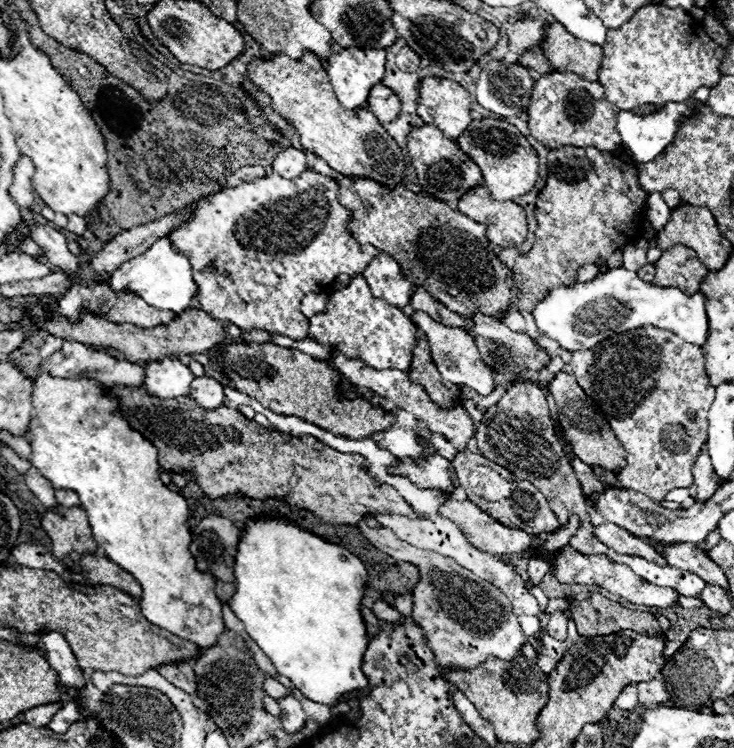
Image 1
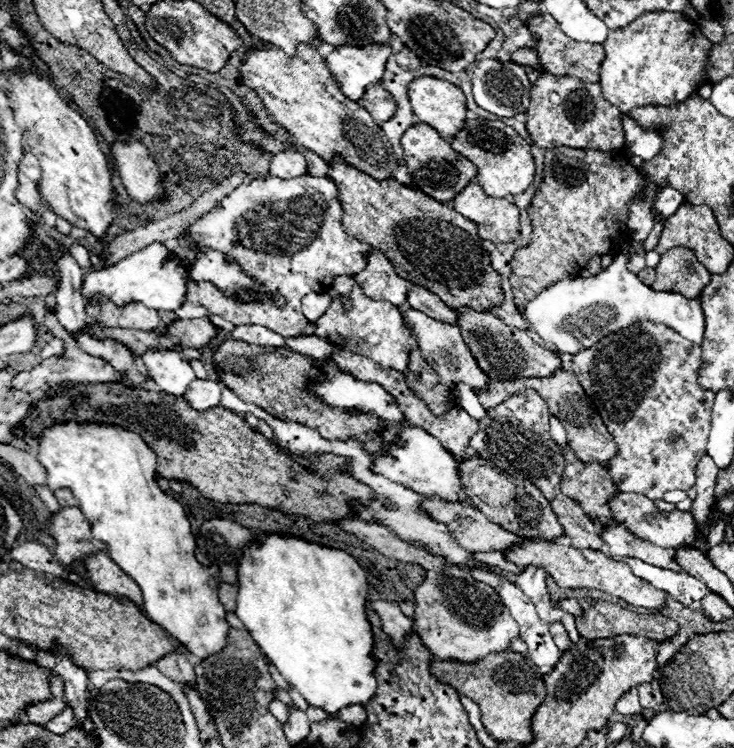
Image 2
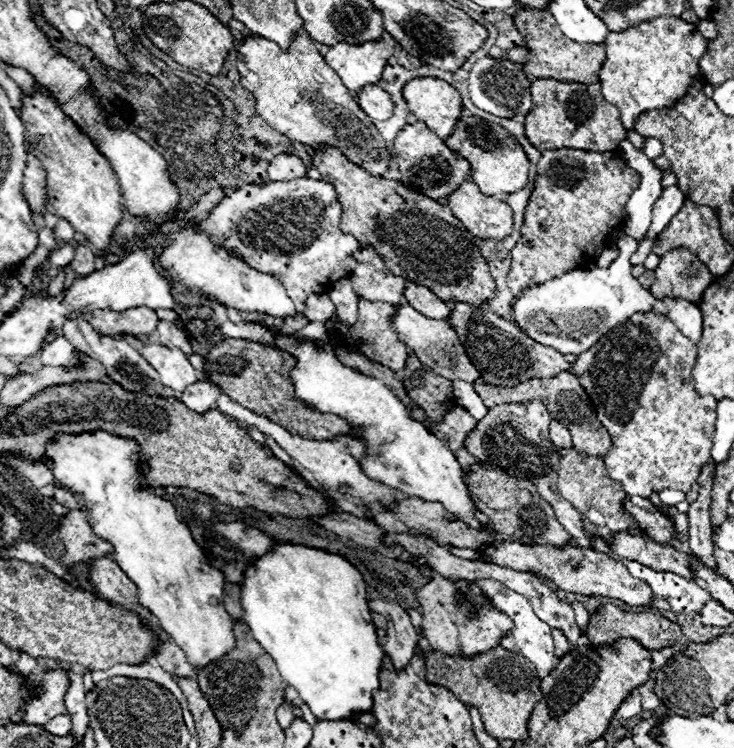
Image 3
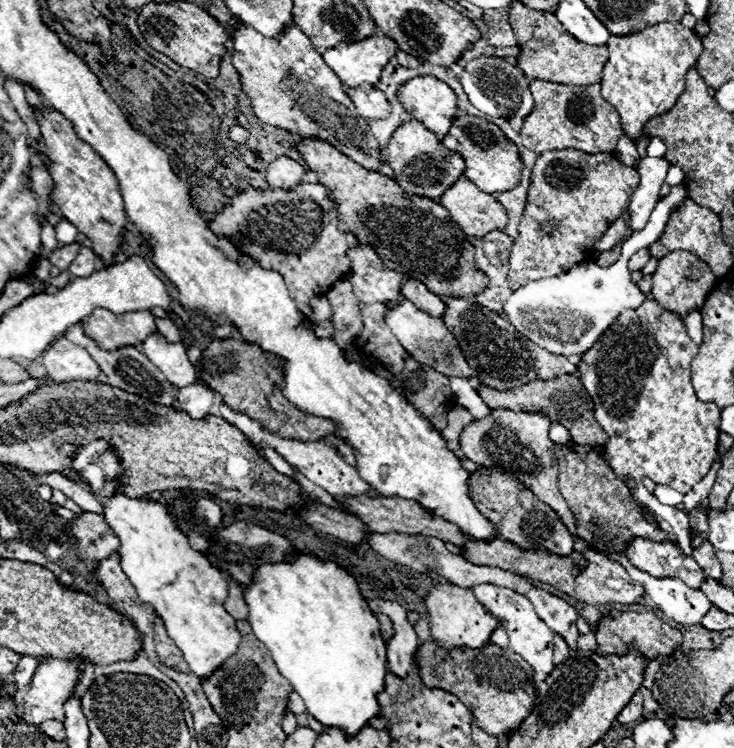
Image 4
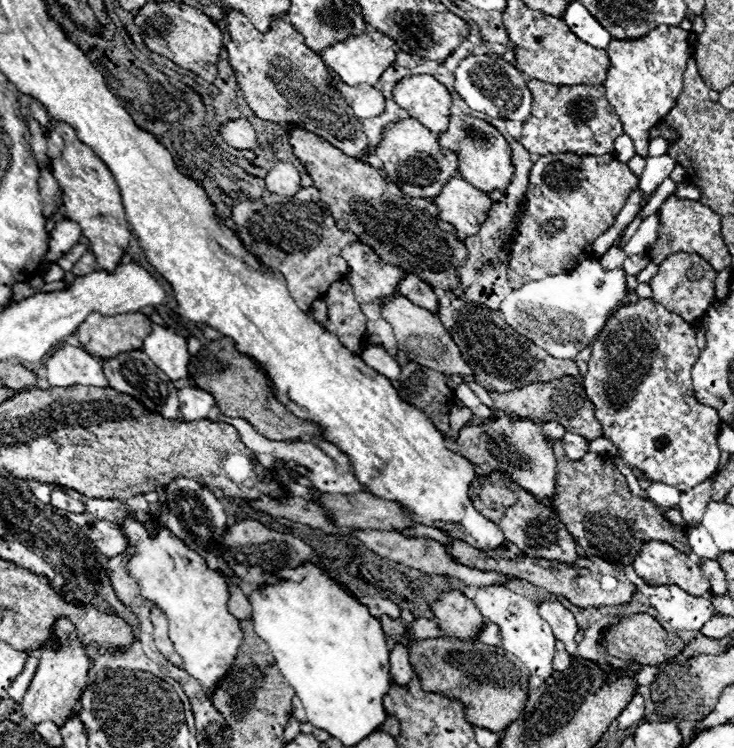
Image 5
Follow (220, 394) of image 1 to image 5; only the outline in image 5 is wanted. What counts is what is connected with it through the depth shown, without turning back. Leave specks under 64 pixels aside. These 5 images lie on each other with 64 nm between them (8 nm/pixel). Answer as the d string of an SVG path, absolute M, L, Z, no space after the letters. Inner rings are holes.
M186 386L178 390L178 398L180 398L180 412L190 422L206 418L208 410L214 406L214 396L196 386Z

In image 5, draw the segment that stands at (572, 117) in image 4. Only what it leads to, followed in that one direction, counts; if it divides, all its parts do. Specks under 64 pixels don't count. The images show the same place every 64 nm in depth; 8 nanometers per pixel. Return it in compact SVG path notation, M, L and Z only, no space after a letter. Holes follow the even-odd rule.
M530 80L528 88L532 92L532 114L524 122L520 144L530 154L592 154L602 156L614 152L614 142L624 134L622 122L616 110L608 104L602 86L554 86L542 80Z

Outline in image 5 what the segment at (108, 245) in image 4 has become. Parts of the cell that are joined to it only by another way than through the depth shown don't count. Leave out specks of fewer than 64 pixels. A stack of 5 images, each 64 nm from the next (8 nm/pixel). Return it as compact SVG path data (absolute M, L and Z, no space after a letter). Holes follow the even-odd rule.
M52 120L50 130L46 132L46 142L50 168L62 190L64 216L76 222L82 234L90 240L90 250L96 256L100 270L112 272L120 264L120 258L130 240L130 226L126 222L122 196L112 172L86 144L76 138L74 128L66 122Z

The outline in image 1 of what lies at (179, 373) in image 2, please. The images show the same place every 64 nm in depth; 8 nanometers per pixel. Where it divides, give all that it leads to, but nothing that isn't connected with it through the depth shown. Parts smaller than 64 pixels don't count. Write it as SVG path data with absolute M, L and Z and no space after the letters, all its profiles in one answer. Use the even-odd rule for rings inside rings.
M164 358L162 362L144 364L146 392L156 398L178 398L190 394L194 374L178 358Z

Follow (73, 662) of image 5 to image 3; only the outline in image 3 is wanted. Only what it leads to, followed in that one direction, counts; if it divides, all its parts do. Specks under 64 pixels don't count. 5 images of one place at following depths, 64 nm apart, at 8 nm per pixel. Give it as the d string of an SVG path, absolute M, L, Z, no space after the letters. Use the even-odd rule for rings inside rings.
M44 670L42 674L32 676L32 684L42 684L44 694L36 698L28 698L24 710L24 722L42 726L58 714L66 712L64 694L68 690L68 676L64 670Z

